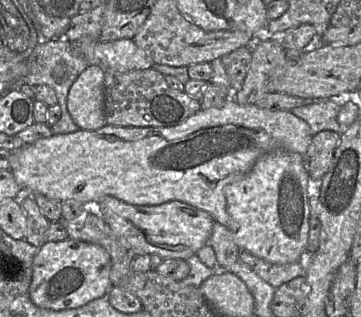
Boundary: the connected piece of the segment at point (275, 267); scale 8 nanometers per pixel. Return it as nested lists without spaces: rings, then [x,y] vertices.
[[[242,250],[239,257],[264,281],[277,289],[294,278],[305,276],[305,271],[308,268],[312,255],[305,251],[301,254],[298,261],[288,264],[270,263]]]

